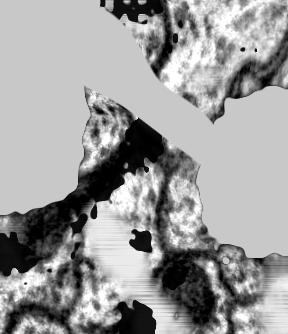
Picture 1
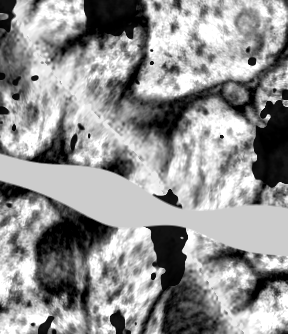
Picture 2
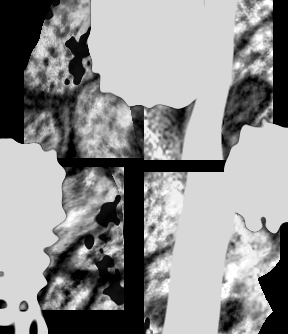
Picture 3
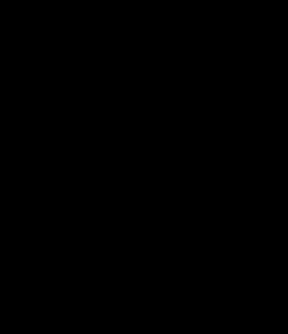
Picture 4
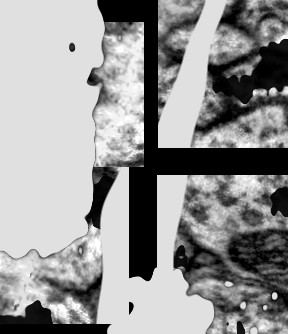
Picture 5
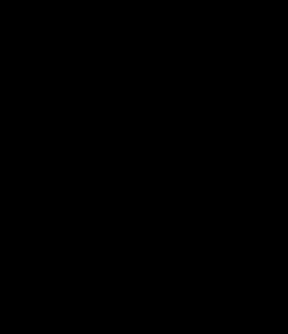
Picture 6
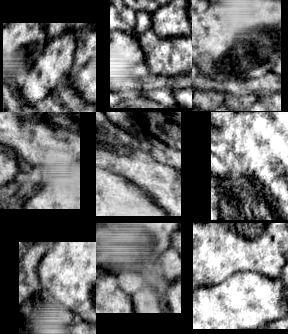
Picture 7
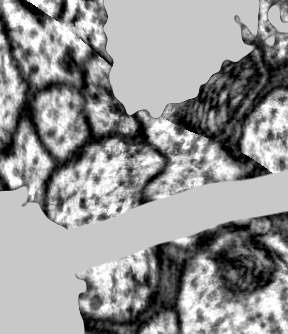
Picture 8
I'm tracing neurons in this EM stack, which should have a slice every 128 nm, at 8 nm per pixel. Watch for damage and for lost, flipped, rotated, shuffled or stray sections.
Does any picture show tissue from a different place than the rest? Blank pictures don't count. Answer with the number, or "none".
7

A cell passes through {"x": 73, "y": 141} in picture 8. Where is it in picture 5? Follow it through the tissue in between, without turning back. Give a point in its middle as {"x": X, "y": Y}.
{"x": 218, "y": 45}

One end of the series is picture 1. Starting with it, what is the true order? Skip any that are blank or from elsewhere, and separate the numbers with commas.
1, 2, 3, 5, 8

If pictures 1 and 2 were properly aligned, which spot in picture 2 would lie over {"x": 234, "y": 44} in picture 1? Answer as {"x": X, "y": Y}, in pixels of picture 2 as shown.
{"x": 213, "y": 49}

